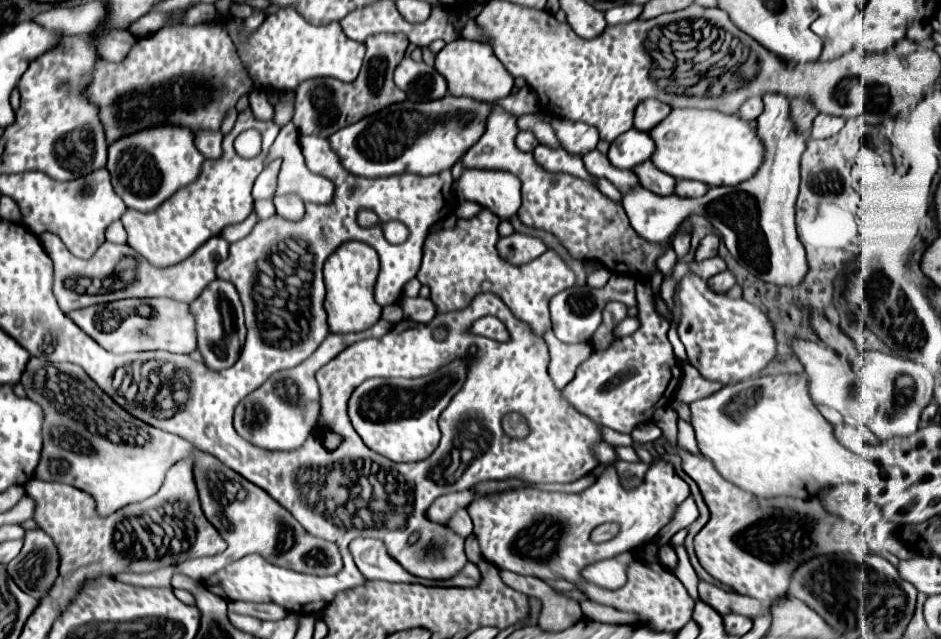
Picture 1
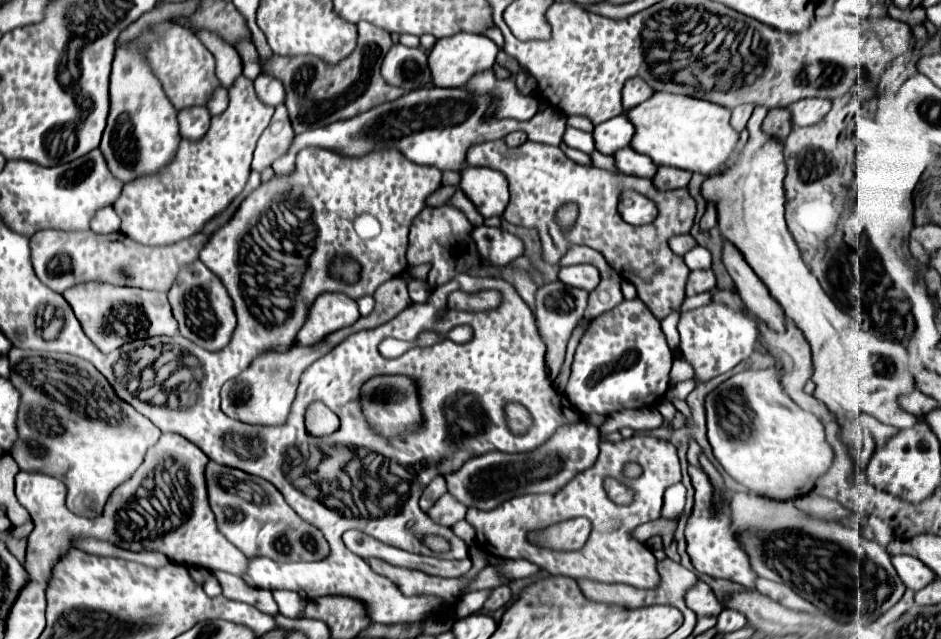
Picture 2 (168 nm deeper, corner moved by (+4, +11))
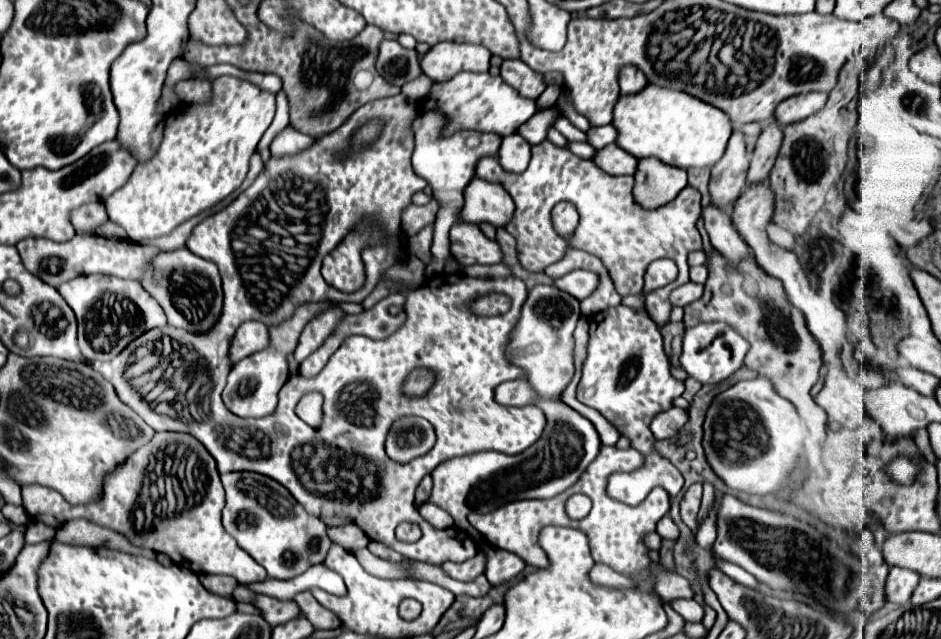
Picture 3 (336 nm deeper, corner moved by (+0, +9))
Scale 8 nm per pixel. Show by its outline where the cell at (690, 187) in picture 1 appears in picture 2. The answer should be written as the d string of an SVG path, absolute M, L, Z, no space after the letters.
M658 167L656 175L652 177L652 183L656 185L656 189L678 189L678 187L686 187L690 181L692 173L684 171L684 169L676 169L676 167Z

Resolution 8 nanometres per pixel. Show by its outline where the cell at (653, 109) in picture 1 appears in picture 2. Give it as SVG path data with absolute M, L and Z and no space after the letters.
M632 77L624 83L624 89L622 89L622 103L624 103L624 111L640 105L642 101L646 101L654 91L650 89L650 85L640 79L640 77Z

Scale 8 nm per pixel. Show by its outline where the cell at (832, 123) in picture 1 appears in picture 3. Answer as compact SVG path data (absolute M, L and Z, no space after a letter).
M812 93L812 95L796 95L792 99L786 99L776 107L776 121L780 127L798 123L800 119L806 119L814 113L818 113L828 101L828 95L824 93Z

